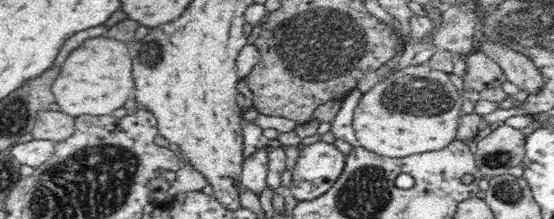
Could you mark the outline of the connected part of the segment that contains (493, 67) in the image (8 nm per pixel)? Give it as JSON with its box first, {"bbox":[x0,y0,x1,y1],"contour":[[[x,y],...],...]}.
{"bbox":[464,51,507,91],"contour":[[[480,51],[472,53],[465,58],[467,64],[467,76],[464,88],[467,91],[480,91],[485,87],[501,87],[507,80],[503,67],[490,56]]]}

